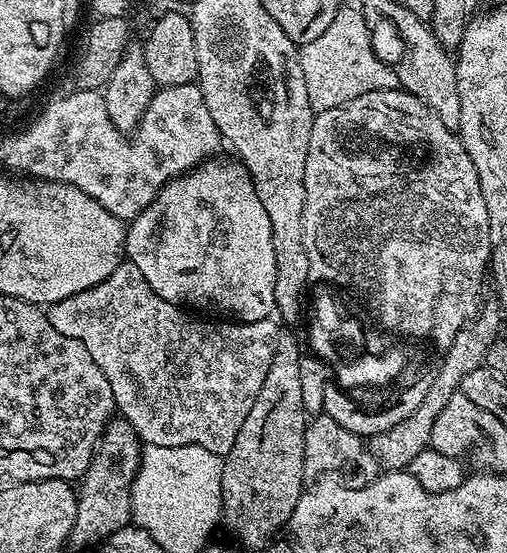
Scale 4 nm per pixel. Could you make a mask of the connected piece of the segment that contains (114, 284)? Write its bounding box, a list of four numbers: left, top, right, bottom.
[46,260,280,456]

